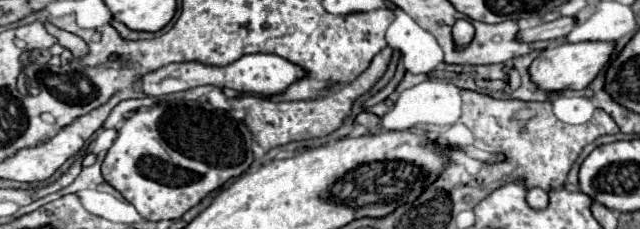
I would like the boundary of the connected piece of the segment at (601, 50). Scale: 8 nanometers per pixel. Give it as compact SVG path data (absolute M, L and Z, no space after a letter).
M583 41L583 43L561 43L557 47L541 51L541 55L531 63L531 79L545 91L563 91L563 89L585 89L589 83L607 67L611 61L615 43L609 41Z

